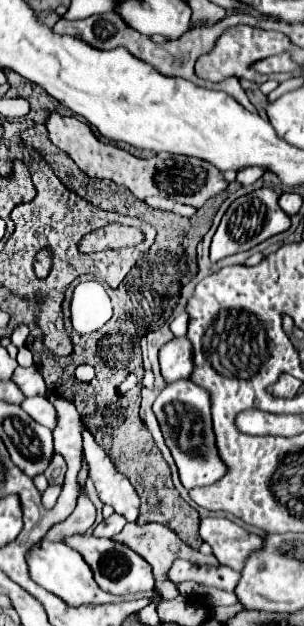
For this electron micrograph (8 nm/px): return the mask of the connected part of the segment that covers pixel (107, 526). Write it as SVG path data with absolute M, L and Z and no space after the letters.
M111 515L109 519L105 519L103 523L99 523L97 527L95 527L95 531L93 531L93 535L95 537L115 537L123 527L125 527L125 517L121 517L121 515Z

